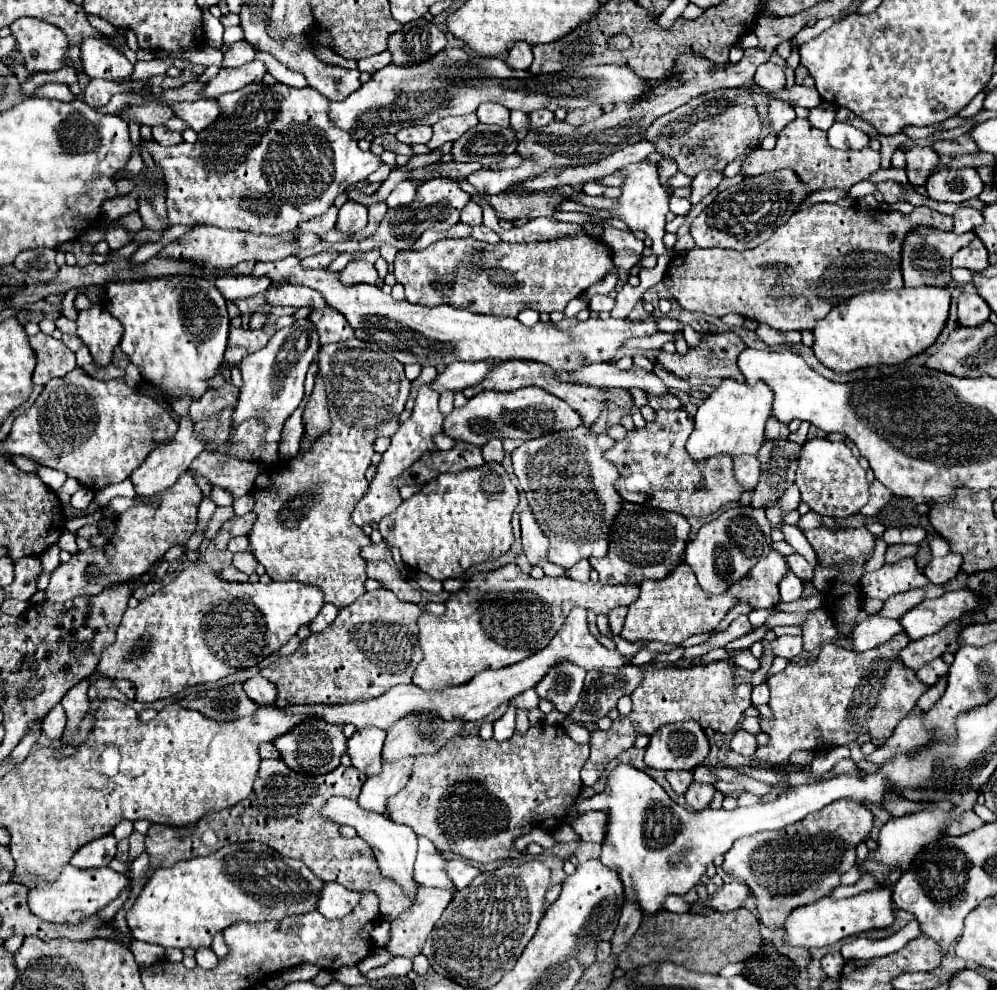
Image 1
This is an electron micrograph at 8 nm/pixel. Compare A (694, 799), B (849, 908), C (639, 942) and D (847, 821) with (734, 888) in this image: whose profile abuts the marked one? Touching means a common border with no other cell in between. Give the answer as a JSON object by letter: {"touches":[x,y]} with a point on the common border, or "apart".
{"A":"apart","B":"apart","C":{"touches":[726,911]},"D":{"touches":[746,885]}}

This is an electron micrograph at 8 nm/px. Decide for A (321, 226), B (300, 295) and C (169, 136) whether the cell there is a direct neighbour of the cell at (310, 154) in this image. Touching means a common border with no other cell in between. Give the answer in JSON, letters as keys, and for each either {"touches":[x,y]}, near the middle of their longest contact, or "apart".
{"A":{"touches":[313,217]},"B":"apart","C":{"touches":[165,145]}}

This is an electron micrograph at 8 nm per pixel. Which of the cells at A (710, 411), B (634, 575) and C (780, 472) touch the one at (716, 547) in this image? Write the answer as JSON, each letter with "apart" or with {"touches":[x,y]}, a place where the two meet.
{"A":"apart","B":{"touches":[684,551]},"C":{"touches":[756,508]}}

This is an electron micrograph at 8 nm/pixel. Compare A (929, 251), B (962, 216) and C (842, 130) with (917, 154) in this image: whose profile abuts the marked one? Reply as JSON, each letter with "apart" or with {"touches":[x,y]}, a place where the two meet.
{"A":"apart","B":"apart","C":"apart"}

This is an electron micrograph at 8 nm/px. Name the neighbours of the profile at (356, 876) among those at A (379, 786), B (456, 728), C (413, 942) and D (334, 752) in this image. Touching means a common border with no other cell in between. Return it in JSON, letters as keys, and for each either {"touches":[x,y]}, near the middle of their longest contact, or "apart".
{"A":{"touches":[366,779]},"B":{"touches":[383,745]},"C":{"touches":[402,912]},"D":{"touches":[304,772]}}

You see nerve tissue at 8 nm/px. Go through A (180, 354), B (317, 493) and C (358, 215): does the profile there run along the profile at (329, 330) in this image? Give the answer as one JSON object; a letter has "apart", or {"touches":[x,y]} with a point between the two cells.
{"A":"apart","B":{"touches":[337,342]},"C":"apart"}

